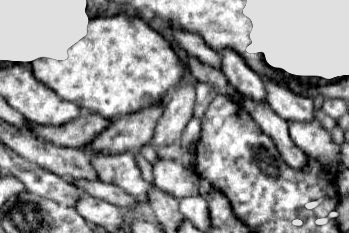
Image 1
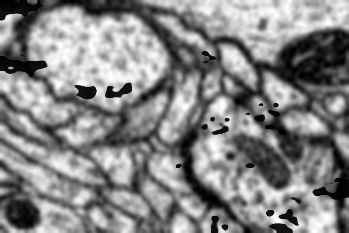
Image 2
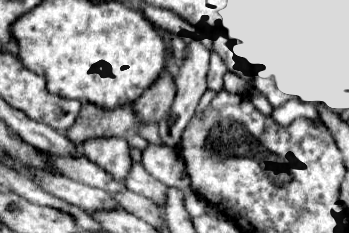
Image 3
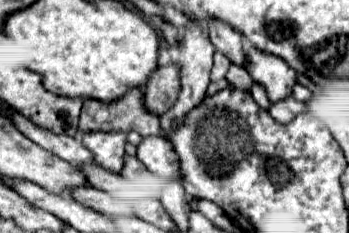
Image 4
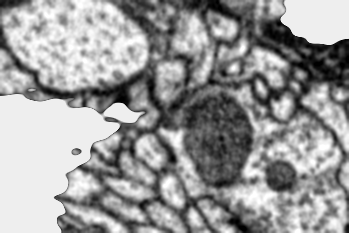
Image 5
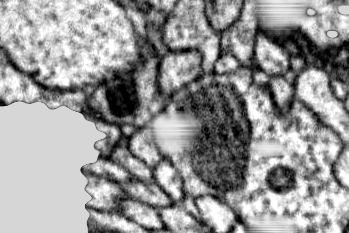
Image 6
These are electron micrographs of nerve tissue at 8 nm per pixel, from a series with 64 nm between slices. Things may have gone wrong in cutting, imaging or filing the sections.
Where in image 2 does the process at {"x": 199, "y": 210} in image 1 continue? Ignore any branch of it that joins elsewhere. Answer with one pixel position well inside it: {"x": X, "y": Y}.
{"x": 196, "y": 207}

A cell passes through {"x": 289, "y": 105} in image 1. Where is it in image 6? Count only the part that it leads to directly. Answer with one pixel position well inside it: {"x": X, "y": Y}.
{"x": 275, "y": 60}

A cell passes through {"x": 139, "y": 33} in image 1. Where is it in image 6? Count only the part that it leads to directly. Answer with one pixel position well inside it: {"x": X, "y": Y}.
{"x": 57, "y": 28}

